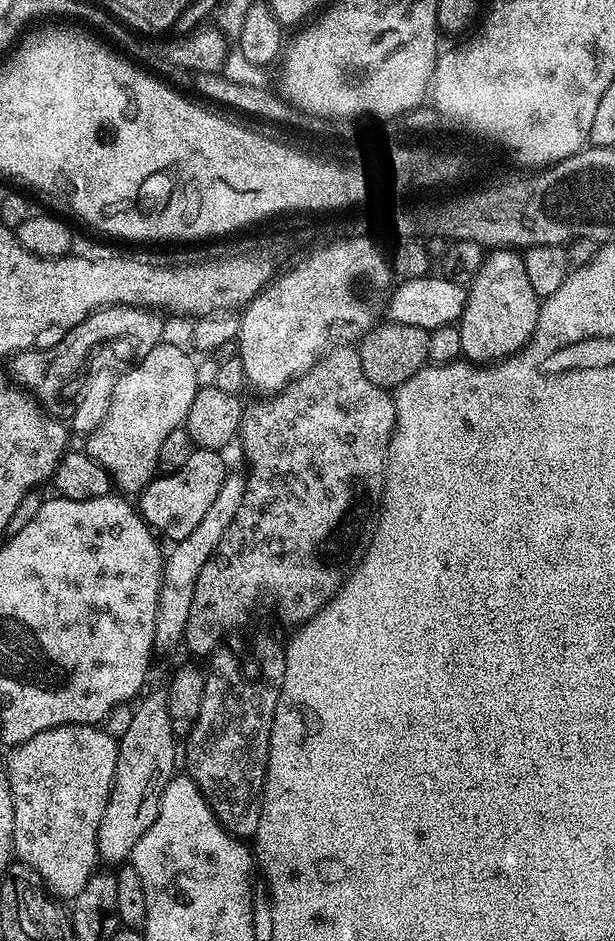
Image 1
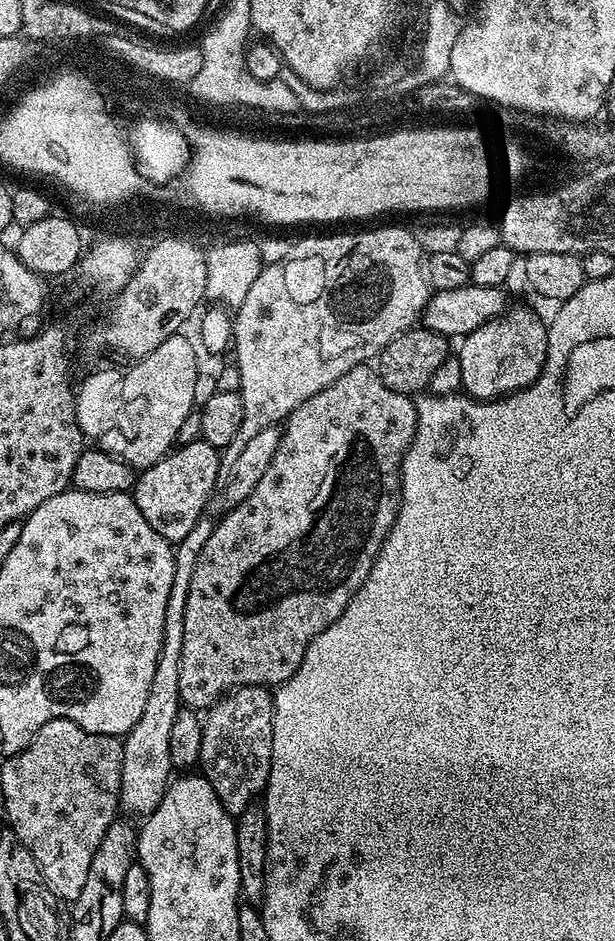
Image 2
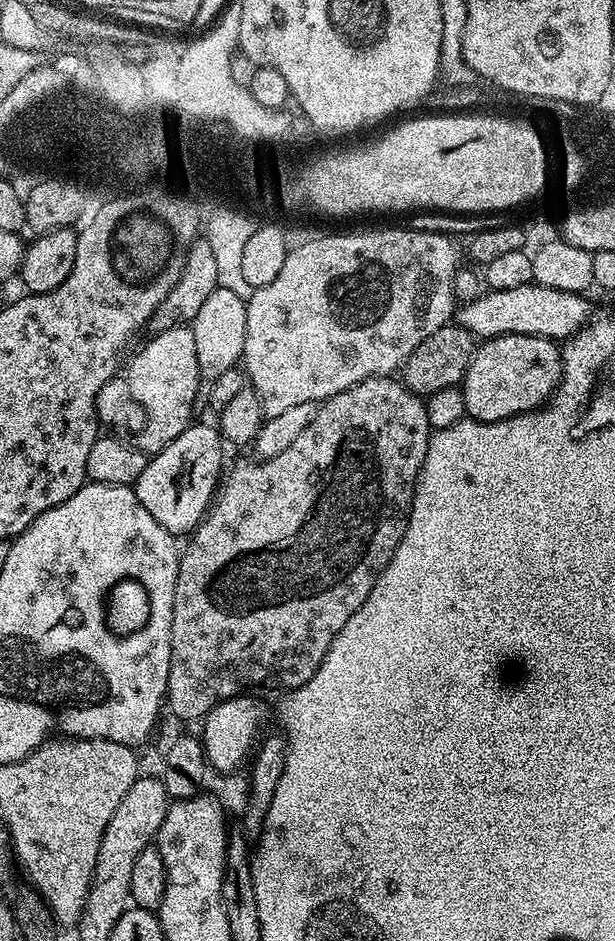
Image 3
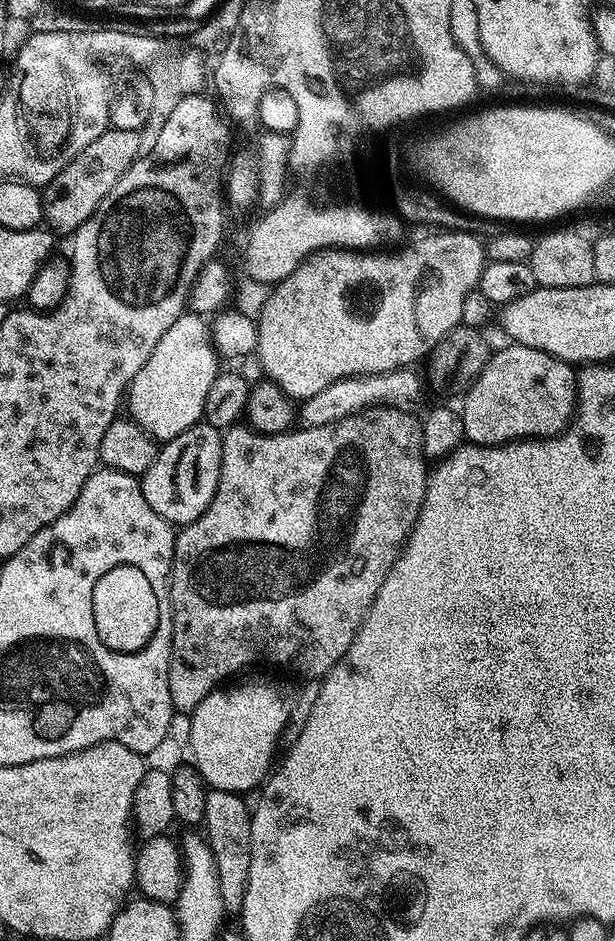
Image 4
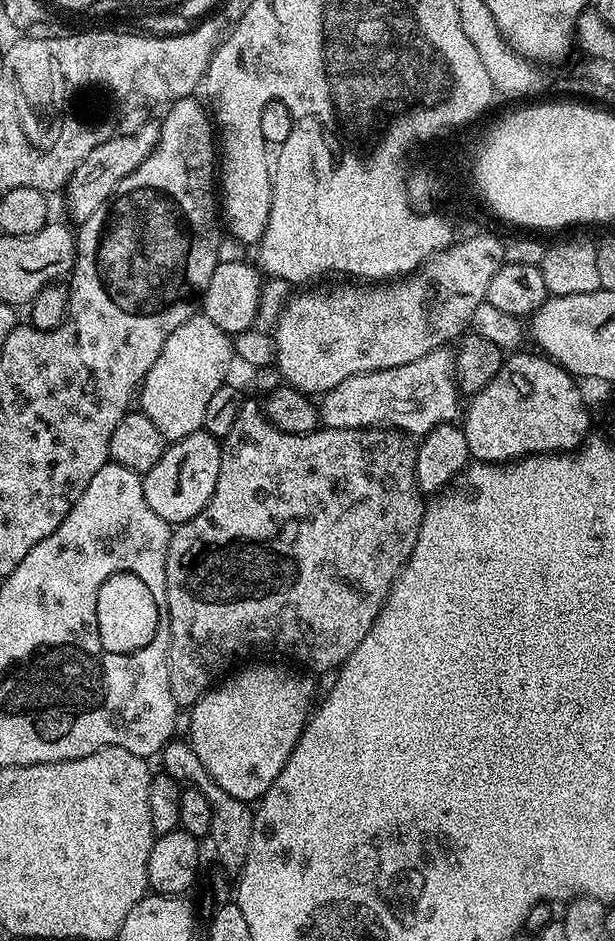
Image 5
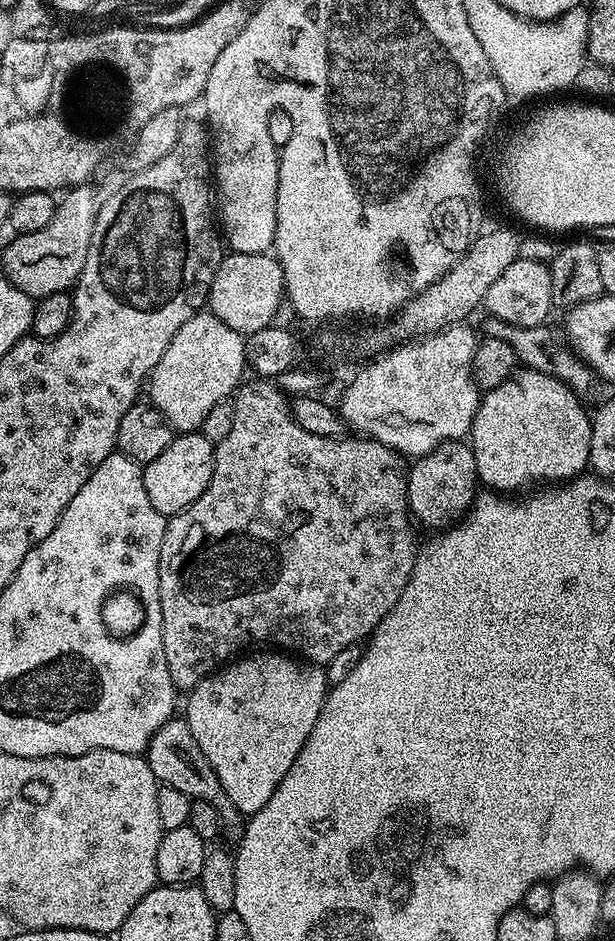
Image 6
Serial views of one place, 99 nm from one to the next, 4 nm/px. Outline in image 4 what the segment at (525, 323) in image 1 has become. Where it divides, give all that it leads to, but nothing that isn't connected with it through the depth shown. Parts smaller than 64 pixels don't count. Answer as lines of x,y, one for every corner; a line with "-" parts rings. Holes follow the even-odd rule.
512,342
509,348
496,348
486,362
482,374
463,393
465,437
473,444
511,444
525,438
558,436
568,427
576,411
578,372
565,360
554,358
542,350

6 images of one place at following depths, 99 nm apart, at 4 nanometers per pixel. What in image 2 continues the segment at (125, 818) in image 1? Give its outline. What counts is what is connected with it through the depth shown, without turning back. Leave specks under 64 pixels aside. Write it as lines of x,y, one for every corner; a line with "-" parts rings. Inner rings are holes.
170,582
170,598
166,598
166,622
162,626
164,641
154,670
154,682
150,682
150,695
142,718
134,722
127,736
123,737
122,782
120,783
120,807
126,813
133,812
139,818
148,817
162,802
174,769
170,762
170,729
182,707
178,694
178,662
182,658
182,630
186,622
184,607
190,594
190,582

